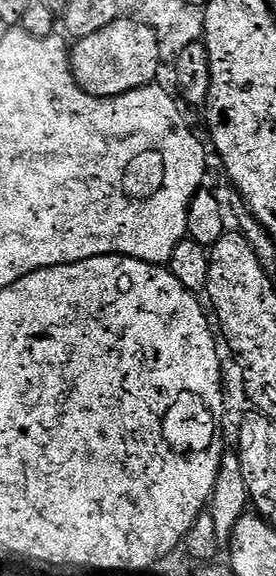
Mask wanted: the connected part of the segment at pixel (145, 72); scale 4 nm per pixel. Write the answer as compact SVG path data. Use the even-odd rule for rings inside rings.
M119 16L107 27L91 36L78 39L70 47L71 70L75 74L75 85L80 86L85 93L94 98L116 98L130 90L139 90L142 86L150 86L156 81L161 68L159 38L152 26L147 26L142 20L134 22L131 18Z

